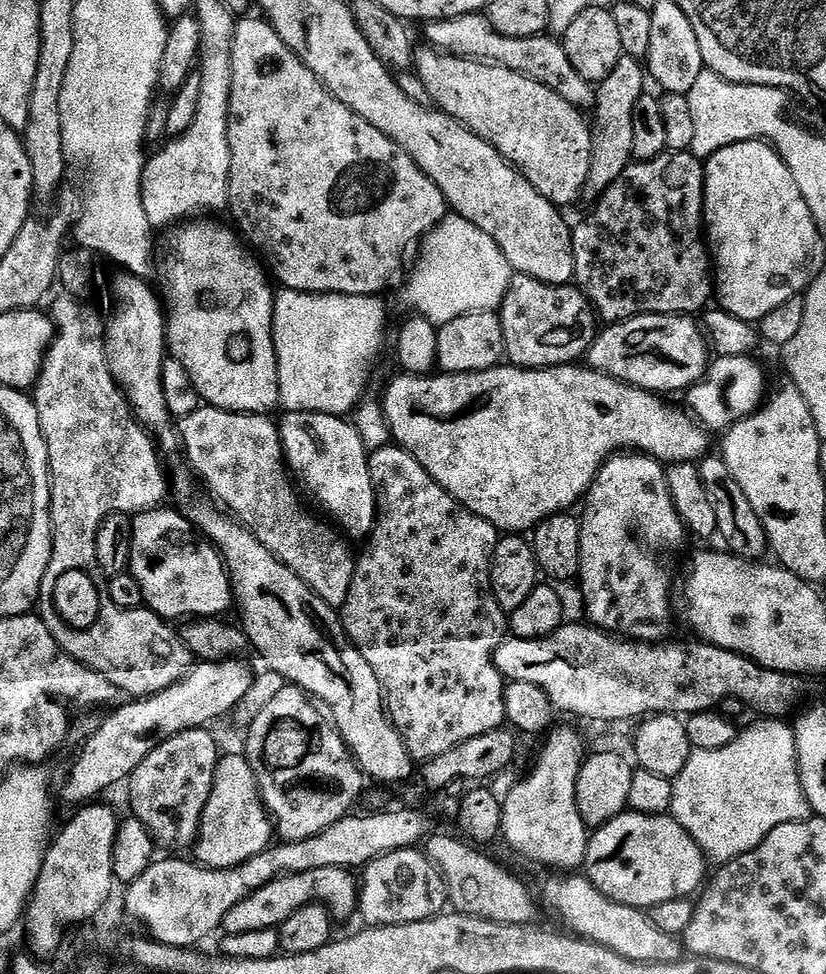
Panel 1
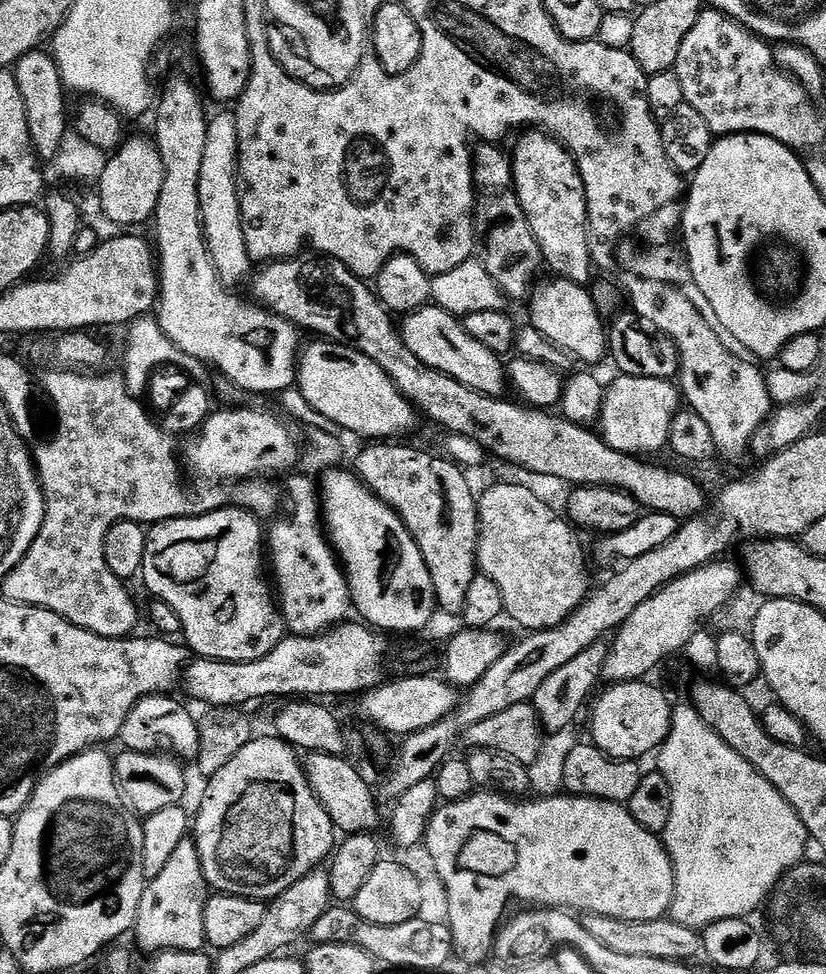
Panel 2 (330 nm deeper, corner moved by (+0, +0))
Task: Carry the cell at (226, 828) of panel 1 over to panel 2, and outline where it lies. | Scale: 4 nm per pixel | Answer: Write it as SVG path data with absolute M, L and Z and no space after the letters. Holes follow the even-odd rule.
M195 839L180 840L174 854L170 854L170 862L166 862L166 866L162 866L158 875L145 883L142 902L136 915L134 936L140 939L141 946L148 954L165 950L205 951L204 907L209 895L210 889L200 865Z

